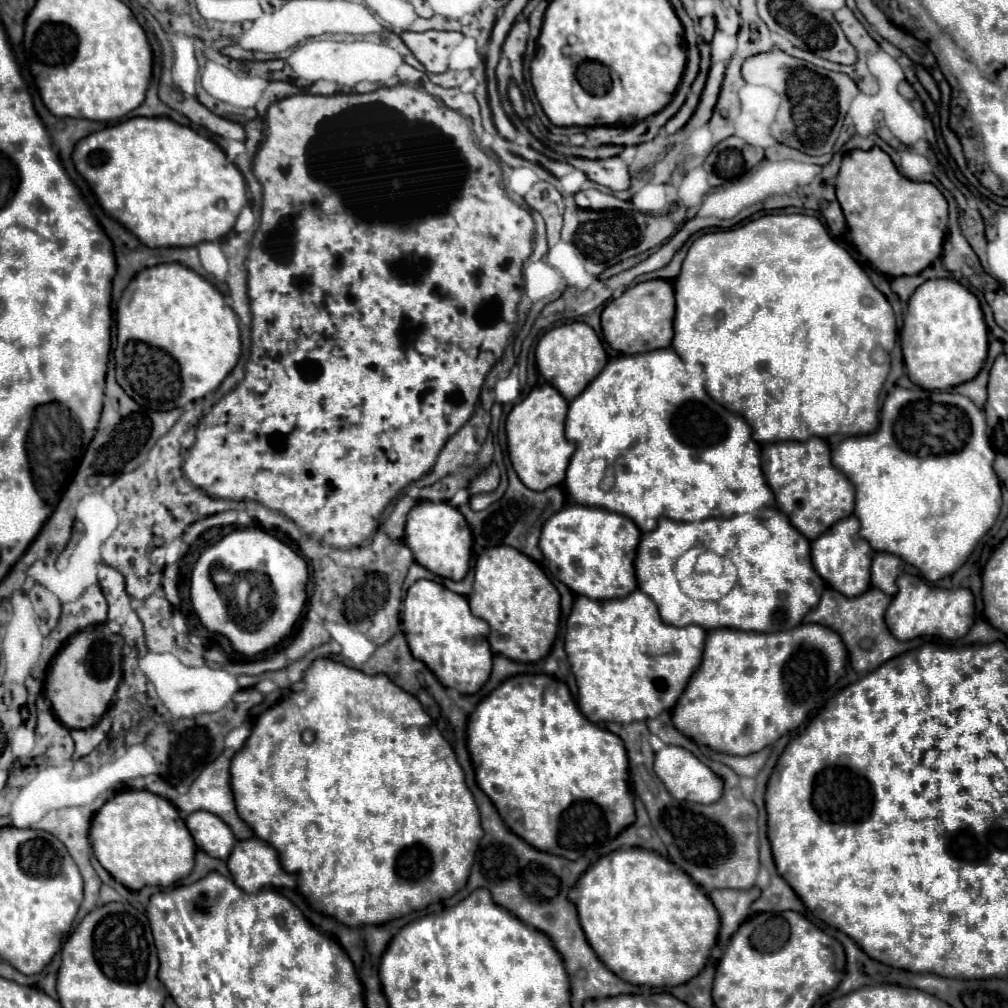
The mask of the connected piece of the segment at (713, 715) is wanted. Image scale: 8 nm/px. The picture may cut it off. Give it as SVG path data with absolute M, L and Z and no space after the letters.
M818 623L798 625L778 633L712 629L706 637L700 669L692 675L684 697L680 697L676 703L672 721L686 737L716 751L752 755L768 745L774 745L782 735L794 731L806 719L806 715L826 699L824 695L846 673L846 657L848 651L842 637L834 629Z

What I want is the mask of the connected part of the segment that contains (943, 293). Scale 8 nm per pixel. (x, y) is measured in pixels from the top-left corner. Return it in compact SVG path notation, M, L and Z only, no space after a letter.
M930 279L912 293L900 339L908 377L922 389L948 389L974 379L988 353L988 327L980 301L954 279Z

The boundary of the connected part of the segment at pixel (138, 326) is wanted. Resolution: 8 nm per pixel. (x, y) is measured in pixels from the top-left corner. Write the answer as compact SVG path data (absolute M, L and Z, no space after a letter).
M162 263L142 269L118 301L118 345L114 349L116 381L146 409L168 411L184 407L216 391L238 363L240 349L240 327L234 309L226 305L224 295L212 283L180 263Z

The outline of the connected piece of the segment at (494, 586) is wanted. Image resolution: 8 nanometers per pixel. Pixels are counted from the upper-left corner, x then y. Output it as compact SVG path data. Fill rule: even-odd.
M498 545L478 557L474 591L468 603L472 613L490 625L488 641L494 653L522 663L534 663L548 655L558 633L560 595L546 573L518 549Z

